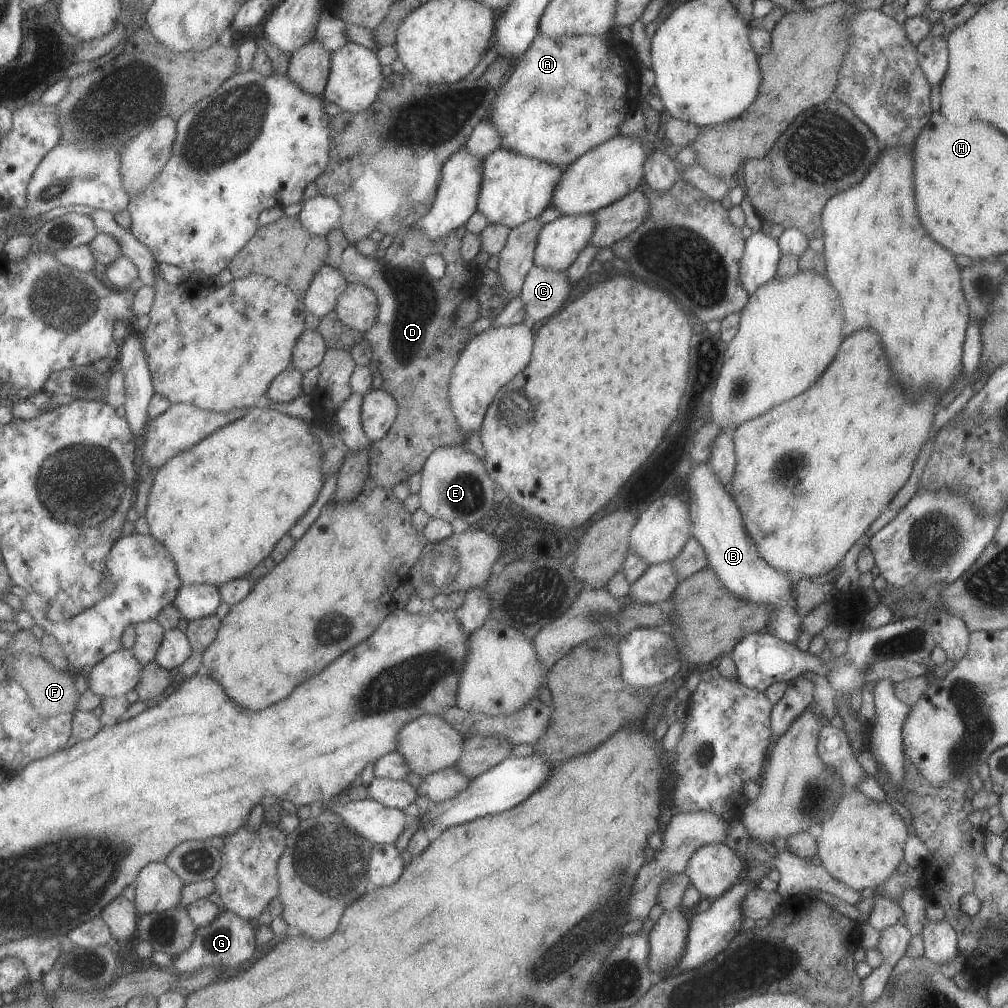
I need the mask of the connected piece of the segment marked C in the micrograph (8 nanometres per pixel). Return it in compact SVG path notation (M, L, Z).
M537 265L529 269L519 294L526 312L525 323L539 322L564 307L572 284L565 271Z

